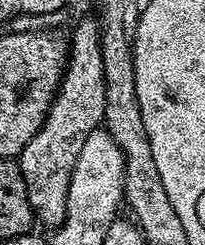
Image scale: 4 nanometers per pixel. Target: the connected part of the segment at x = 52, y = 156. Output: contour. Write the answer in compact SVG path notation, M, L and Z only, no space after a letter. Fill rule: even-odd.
M98 18L83 19L69 35L69 62L59 86L58 101L51 104L51 112L43 127L23 147L17 162L27 186L34 218L48 229L60 227L65 221L69 181L73 177L73 165L77 165L77 153L91 131L100 126L105 115L107 93L105 91L105 69L101 51L101 23ZM71 103L87 103L74 107Z

